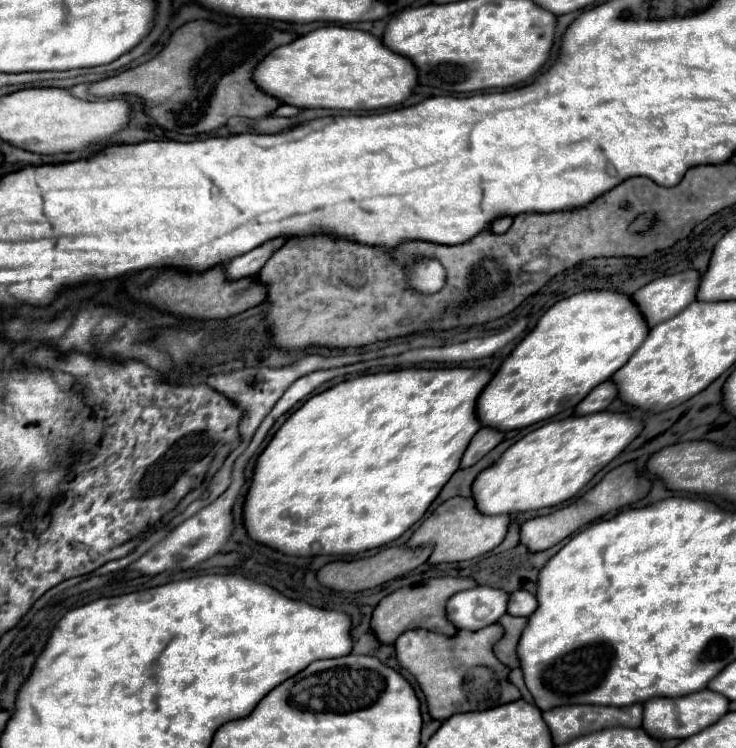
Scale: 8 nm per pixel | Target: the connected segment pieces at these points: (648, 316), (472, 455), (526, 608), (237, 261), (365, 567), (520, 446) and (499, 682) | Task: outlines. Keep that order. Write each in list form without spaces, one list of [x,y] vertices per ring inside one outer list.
[[[683,271],[659,277],[637,289],[631,299],[637,303],[637,307],[641,307],[641,315],[645,315],[645,323],[651,329],[675,317],[689,303],[693,303],[699,281],[701,275],[697,271]]]
[[[481,427],[473,435],[471,443],[467,445],[467,449],[465,449],[463,457],[461,457],[459,467],[465,469],[465,467],[475,465],[483,455],[487,455],[495,445],[499,445],[501,439],[503,439],[503,433],[501,431],[495,431],[495,429],[489,429],[489,427]]]
[[[513,591],[509,595],[509,615],[517,617],[529,617],[537,609],[537,599],[529,591]]]
[[[273,239],[245,255],[235,257],[233,261],[229,261],[225,265],[225,275],[229,275],[229,279],[241,279],[241,275],[257,275],[257,271],[265,265],[265,261],[271,257],[273,251],[277,251],[277,247],[281,247],[285,243],[285,239]]]
[[[431,545],[425,547],[417,547],[417,549],[407,549],[407,547],[389,547],[379,551],[373,557],[361,557],[361,559],[353,559],[353,561],[333,561],[327,563],[325,567],[321,567],[317,571],[317,581],[333,591],[349,591],[349,593],[357,593],[357,591],[365,591],[365,589],[373,589],[377,585],[383,585],[391,579],[397,579],[405,573],[409,573],[411,569],[419,567],[421,563],[425,563],[431,555]]]
[[[607,411],[549,421],[513,443],[491,467],[475,477],[471,491],[477,511],[483,515],[509,515],[557,507],[575,497],[599,469],[613,461],[641,433],[641,429],[641,421],[625,413]]]
[[[493,623],[479,631],[459,631],[455,637],[445,637],[427,629],[411,629],[395,641],[397,663],[419,683],[433,719],[445,721],[457,713],[485,711],[521,697],[519,689],[507,681],[509,667],[493,655],[493,645],[501,635],[503,629]]]

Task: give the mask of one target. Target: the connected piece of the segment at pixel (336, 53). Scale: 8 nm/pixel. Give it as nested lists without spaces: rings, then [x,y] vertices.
[[[325,25],[265,55],[253,71],[253,81],[267,95],[299,109],[371,111],[403,103],[417,85],[417,71],[409,59],[389,51],[369,33]]]

